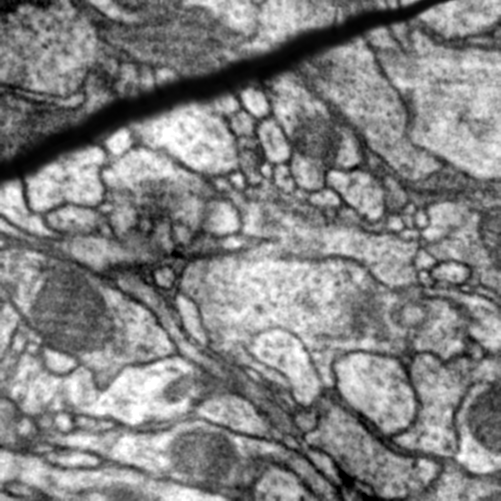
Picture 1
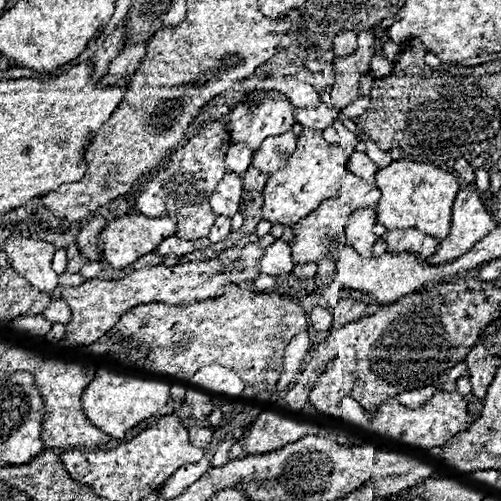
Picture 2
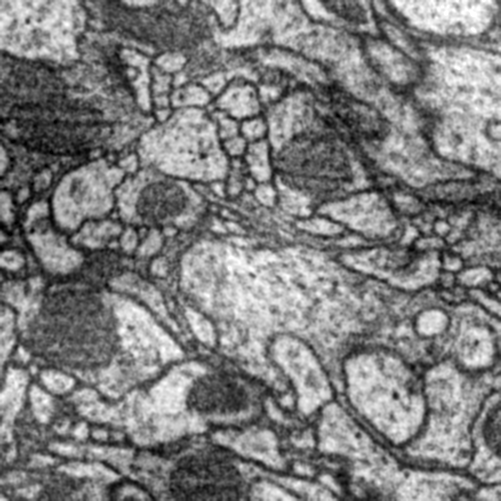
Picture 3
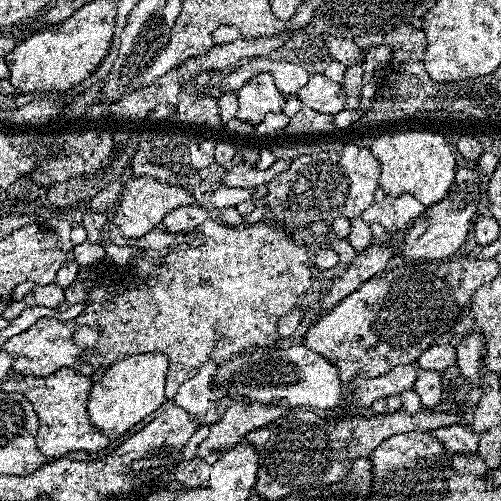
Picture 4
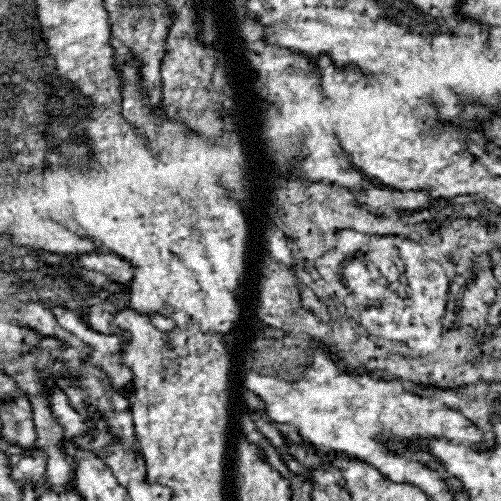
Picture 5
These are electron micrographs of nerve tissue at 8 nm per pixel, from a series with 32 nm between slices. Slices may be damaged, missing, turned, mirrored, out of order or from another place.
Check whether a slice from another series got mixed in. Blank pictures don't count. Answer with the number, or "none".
5

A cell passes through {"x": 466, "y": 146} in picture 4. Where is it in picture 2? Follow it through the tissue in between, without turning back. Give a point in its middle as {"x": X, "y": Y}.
{"x": 462, "y": 167}

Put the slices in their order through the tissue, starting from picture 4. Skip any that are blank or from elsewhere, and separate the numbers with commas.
4, 3, 1, 2

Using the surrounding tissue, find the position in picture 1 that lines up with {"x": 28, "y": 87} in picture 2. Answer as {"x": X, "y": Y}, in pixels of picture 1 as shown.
{"x": 470, "y": 53}

